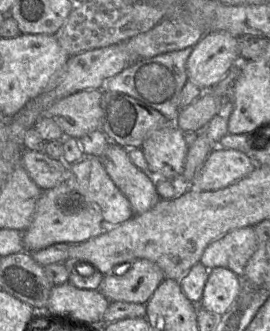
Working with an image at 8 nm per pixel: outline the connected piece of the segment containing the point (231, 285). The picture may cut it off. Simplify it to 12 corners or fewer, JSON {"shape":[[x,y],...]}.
{"shape":[[225,267],[209,270],[200,305],[225,314],[243,279]]}

